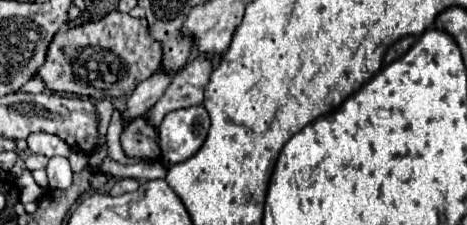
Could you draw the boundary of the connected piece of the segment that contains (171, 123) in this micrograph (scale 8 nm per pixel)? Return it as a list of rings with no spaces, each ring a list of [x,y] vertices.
[[[203,105],[169,113],[159,125],[159,147],[163,159],[181,163],[193,157],[209,133],[209,113]]]

